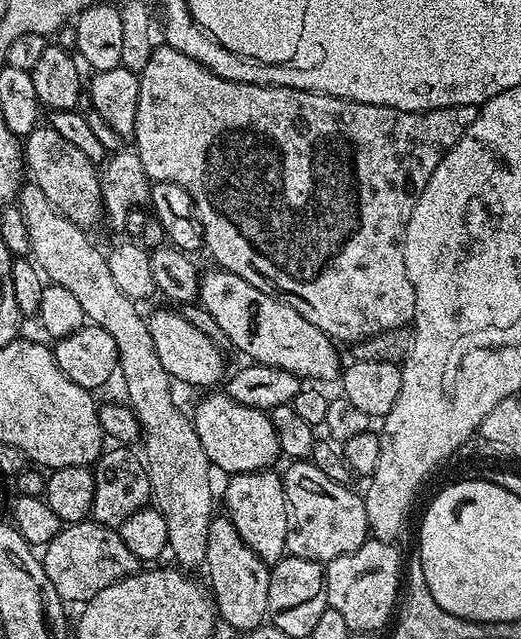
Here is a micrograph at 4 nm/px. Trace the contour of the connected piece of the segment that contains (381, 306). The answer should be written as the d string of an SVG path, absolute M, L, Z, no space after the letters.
M168 46L154 47L153 53L147 61L147 66L143 67L137 81L139 82L139 106L135 110L135 130L131 137L131 143L134 145L132 144L132 147L137 153L139 162L143 162L143 170L149 175L150 181L175 182L179 186L183 186L183 190L187 190L187 194L191 194L193 204L197 207L197 217L203 226L204 247L207 252L209 248L210 254L221 263L218 265L224 271L239 274L239 278L251 282L251 286L255 286L255 290L263 290L263 294L271 294L275 298L279 298L279 302L287 302L287 306L291 306L291 310L299 310L299 314L303 314L303 318L307 318L307 322L311 322L311 326L319 326L319 330L323 330L337 342L342 342L341 340L350 340L350 342L366 340L369 336L386 332L392 328L404 328L412 321L417 311L415 310L415 290L411 286L411 278L407 278L407 266L403 262L403 250L401 249L402 244L405 243L405 227L411 218L411 210L415 210L415 202L419 198L419 194L423 194L435 166L439 166L439 162L449 153L451 146L455 146L455 142L459 142L459 138L463 138L467 126L471 126L471 122L475 122L477 106L465 105L458 108L429 109L426 112L408 112L407 110L391 109L383 105L367 105L363 102L344 100L338 96L328 96L322 92L284 88L281 84L240 84L215 74L211 69L202 66L198 60Z

